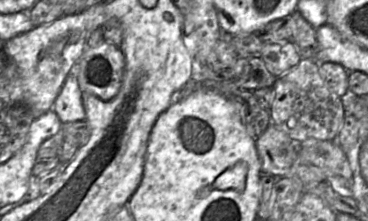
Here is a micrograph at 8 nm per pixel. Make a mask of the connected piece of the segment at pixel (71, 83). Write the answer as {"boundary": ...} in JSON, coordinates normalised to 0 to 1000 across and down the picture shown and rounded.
{"boundary":[[[204,285],[144,471],[141,493],[168,561],[234,538],[223,457],[223,407],[212,376],[212,335],[215,294]]]}

